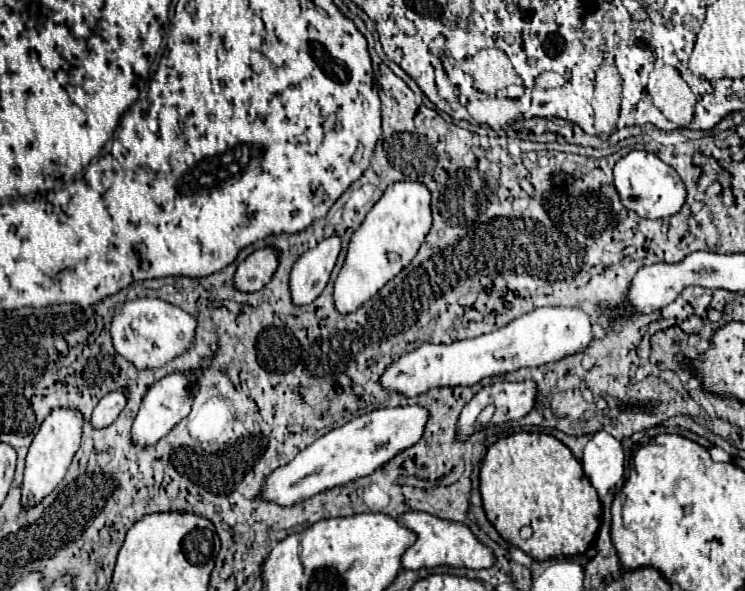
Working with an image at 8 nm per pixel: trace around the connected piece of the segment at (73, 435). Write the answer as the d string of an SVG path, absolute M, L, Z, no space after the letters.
M58 408L58 410L52 410L44 418L44 422L30 446L30 452L26 456L22 506L38 504L44 496L48 496L62 482L62 478L72 462L72 456L76 454L76 450L80 446L80 436L82 436L82 414L78 414L78 410Z

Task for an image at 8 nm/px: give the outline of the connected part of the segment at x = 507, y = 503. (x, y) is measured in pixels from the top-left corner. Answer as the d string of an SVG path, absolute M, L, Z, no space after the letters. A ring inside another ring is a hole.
M516 432L506 438L500 438L494 442L480 468L480 496L482 506L486 512L486 518L496 528L496 532L512 546L524 550L532 560L548 560L556 556L576 556L584 554L598 532L600 526L600 498L594 486L590 486L590 480L582 474L580 462L574 458L570 448L566 448L560 440L548 434L538 432ZM530 526L532 538L522 540L518 536L520 528Z

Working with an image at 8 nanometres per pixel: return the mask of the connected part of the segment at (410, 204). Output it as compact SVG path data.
M404 180L388 186L350 240L344 268L334 284L336 310L348 314L370 300L388 280L392 280L404 266L412 262L430 226L430 190L426 190L422 182Z

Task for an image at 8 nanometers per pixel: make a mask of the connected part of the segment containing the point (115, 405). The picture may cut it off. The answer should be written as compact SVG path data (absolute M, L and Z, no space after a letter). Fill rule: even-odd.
M126 388L114 390L114 392L106 394L98 402L98 406L94 408L94 412L92 412L92 426L94 428L104 428L104 426L112 424L118 418L118 414L122 412L122 408L126 406L126 398L128 398Z

